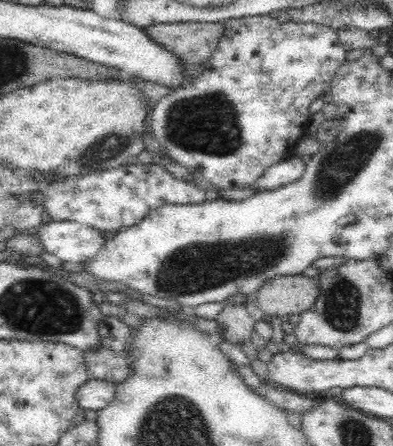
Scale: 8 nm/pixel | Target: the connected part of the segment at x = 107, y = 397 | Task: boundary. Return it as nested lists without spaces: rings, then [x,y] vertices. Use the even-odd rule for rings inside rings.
[[[91,378],[77,388],[76,400],[85,410],[103,410],[115,399],[117,385],[114,382]]]

